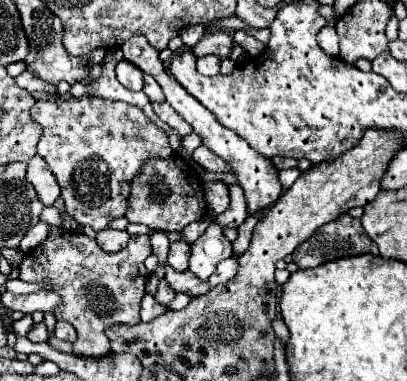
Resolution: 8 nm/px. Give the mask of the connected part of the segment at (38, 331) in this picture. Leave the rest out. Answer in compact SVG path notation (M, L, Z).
M45 323L33 325L33 327L29 329L29 333L27 333L27 339L29 339L29 341L33 341L33 343L45 343L45 341L47 341L47 337L49 337L49 333L47 333Z

